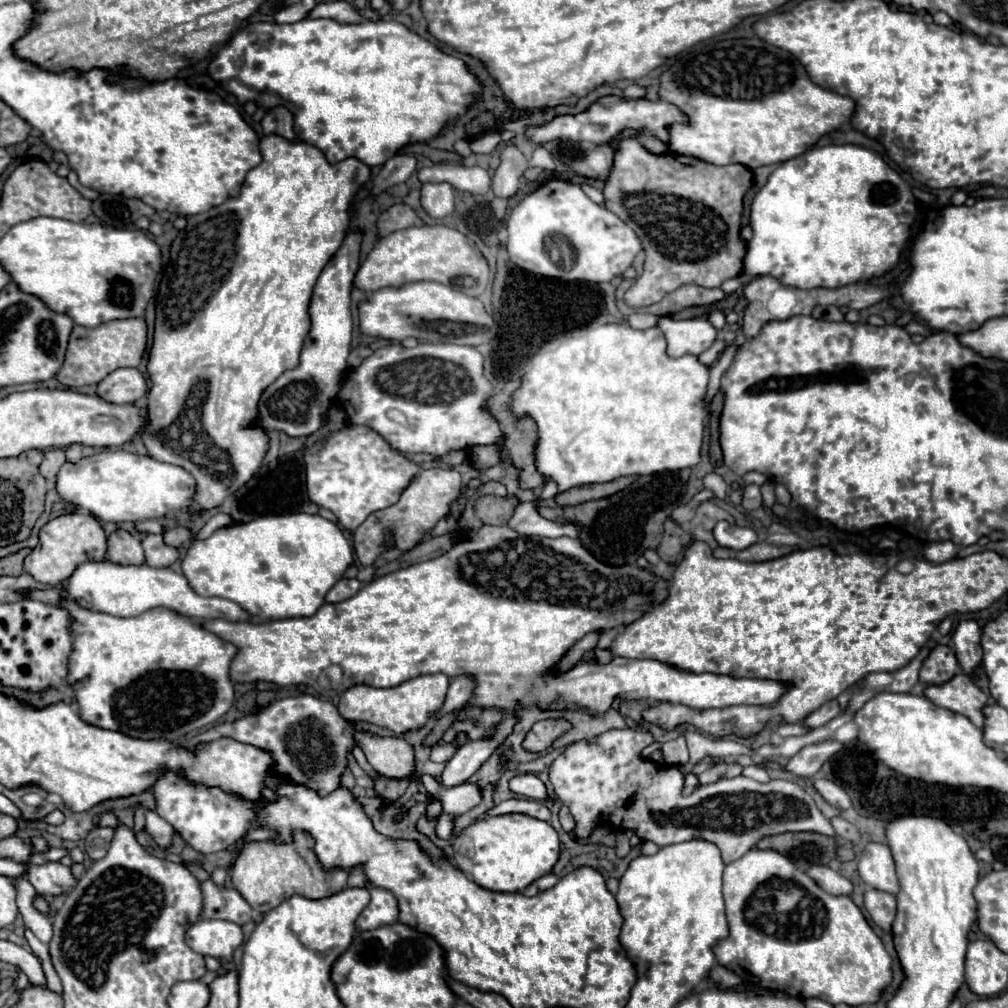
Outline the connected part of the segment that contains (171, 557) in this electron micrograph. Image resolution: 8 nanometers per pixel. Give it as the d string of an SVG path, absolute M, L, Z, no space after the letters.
M145 534L141 538L141 546L145 550L145 564L155 566L155 568L167 568L175 560L179 560L179 550L171 548L163 542L163 536L155 534Z

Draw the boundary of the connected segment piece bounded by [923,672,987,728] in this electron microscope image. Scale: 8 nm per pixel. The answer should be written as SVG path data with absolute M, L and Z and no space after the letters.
M963 672L955 674L945 684L927 684L923 688L923 694L935 706L963 714L977 728L983 728L981 708L987 704L987 696Z

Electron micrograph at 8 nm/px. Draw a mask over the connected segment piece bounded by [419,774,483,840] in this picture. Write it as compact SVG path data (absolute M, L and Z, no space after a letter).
M427 774L421 776L419 780L425 784L429 794L433 798L437 798L443 806L443 814L437 822L437 836L443 840L449 840L451 828L453 828L453 818L475 808L483 800L483 790L477 784L469 784L469 782L453 786L453 788L445 788L433 776L427 776Z

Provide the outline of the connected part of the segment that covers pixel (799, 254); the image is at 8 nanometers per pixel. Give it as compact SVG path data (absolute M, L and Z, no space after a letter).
M829 144L829 146L815 146L783 164L779 164L767 178L767 184L753 196L751 200L751 214L749 214L749 226L753 230L753 238L747 242L747 252L745 252L745 260L743 260L743 274L747 276L763 276L769 274L773 278L777 278L781 284L785 286L793 286L793 288L841 288L845 284L853 284L853 282L865 282L869 278L881 276L887 270L895 268L903 248L907 246L907 240L911 236L911 226L915 222L915 214L917 214L917 206L915 206L915 198L911 194L911 190L907 188L907 184L881 160L881 156L877 152L871 152L867 148L861 146L853 146L853 144Z

